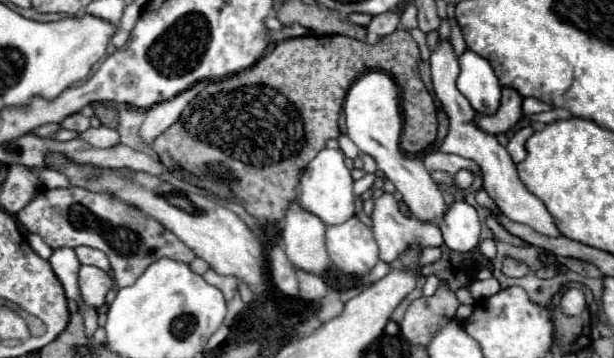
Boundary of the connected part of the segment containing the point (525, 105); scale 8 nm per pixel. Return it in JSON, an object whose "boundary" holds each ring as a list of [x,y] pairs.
{"boundary":[[[524,98],[522,100],[522,112],[524,114],[538,114],[538,112],[546,112],[552,110],[552,106],[548,106],[546,102],[540,102],[536,98]]]}

